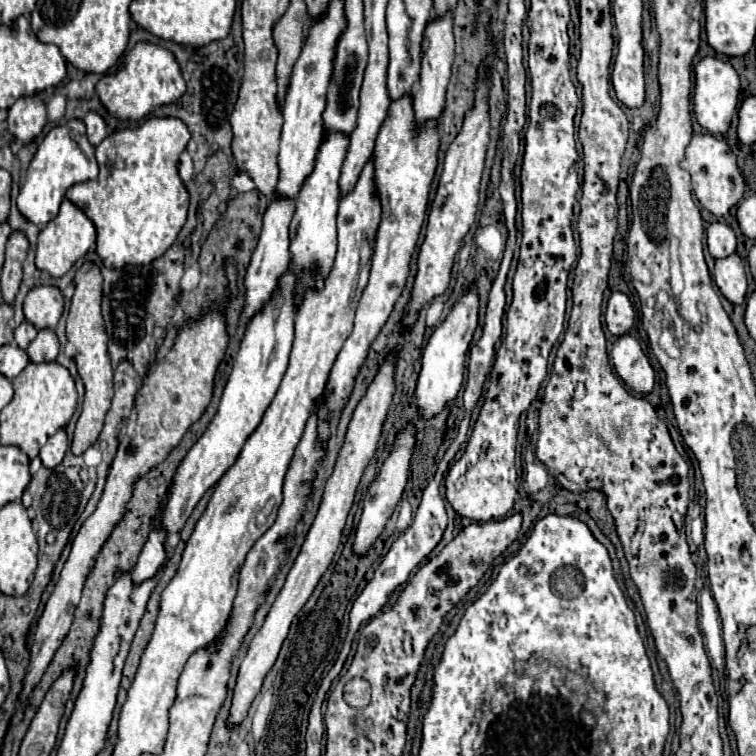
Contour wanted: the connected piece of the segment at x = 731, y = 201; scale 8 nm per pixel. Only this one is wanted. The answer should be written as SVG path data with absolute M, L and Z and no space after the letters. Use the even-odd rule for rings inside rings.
M694 135L686 149L682 167L692 175L692 189L700 205L716 217L728 217L730 209L738 205L744 195L744 177L736 165L736 155L726 141L720 141L714 135Z

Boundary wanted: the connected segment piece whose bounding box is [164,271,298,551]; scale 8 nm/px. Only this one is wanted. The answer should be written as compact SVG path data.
M288 271L280 279L280 289L272 297L272 301L252 317L246 335L242 339L238 357L234 361L230 379L220 399L220 407L200 441L188 451L184 461L180 463L174 481L170 485L170 497L164 511L164 527L168 531L168 551L174 549L180 541L180 529L190 517L198 499L218 483L218 479L234 465L238 451L242 451L242 443L250 437L250 431L258 427L270 399L274 399L274 391L278 391L278 383L286 373L286 359L290 355L292 339L294 339L294 305L292 293L298 291L296 277Z

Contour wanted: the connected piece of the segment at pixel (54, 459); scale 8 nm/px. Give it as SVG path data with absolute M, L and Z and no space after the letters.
M60 429L58 433L54 433L48 443L40 449L40 459L44 463L44 467L54 467L58 465L62 459L64 459L64 453L68 449L68 439L66 439L66 433L64 429Z

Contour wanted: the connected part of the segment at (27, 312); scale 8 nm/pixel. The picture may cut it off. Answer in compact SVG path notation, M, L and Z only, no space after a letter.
M34 287L24 299L24 317L38 331L54 329L64 311L64 297L56 287Z

